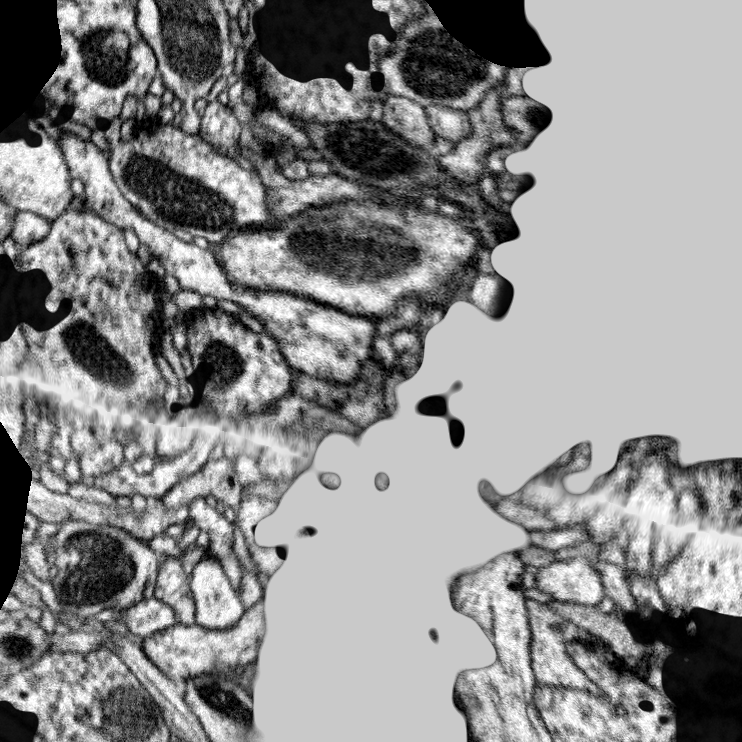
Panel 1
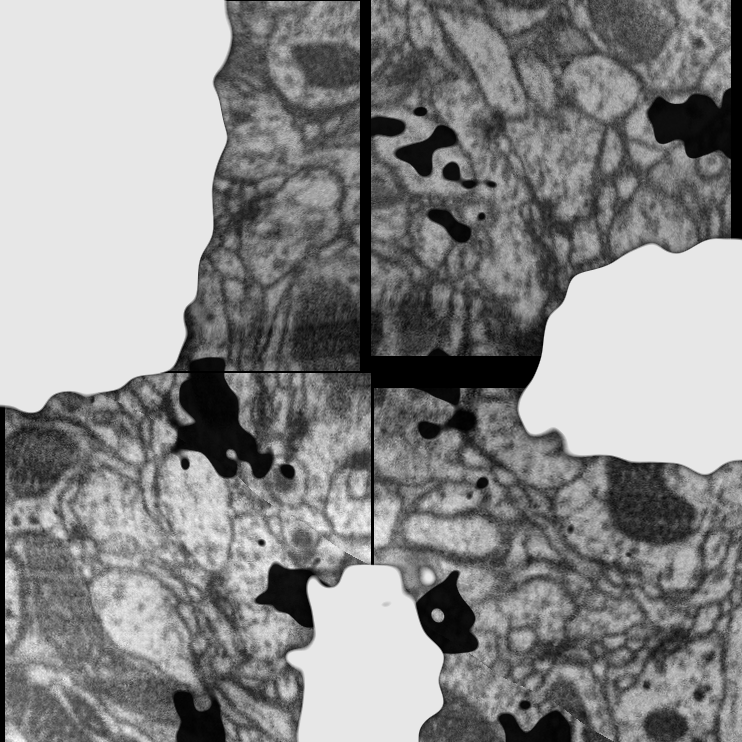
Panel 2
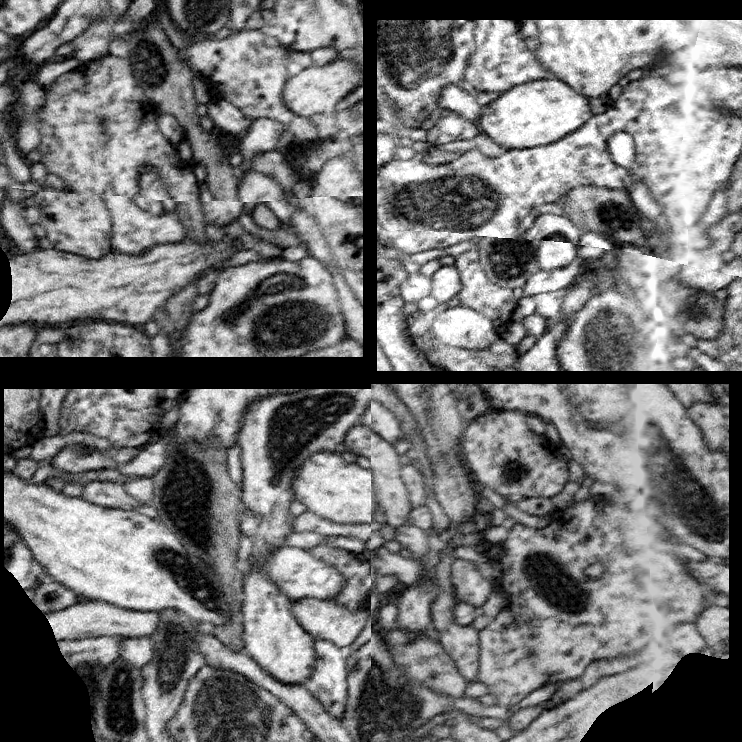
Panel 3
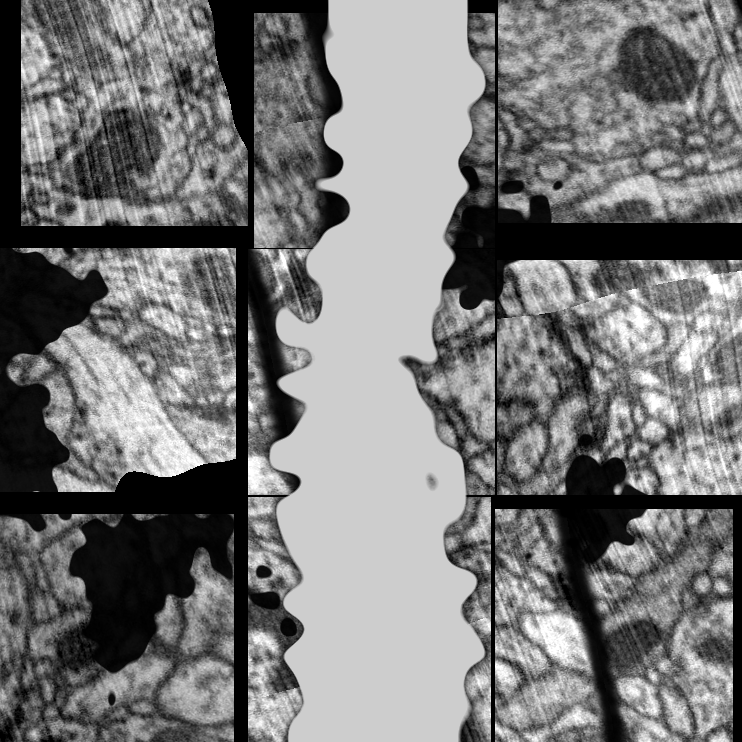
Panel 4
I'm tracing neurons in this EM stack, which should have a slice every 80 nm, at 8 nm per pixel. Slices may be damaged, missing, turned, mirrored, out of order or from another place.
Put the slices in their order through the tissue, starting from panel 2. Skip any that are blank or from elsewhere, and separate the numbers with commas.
2, 4, 3, 1

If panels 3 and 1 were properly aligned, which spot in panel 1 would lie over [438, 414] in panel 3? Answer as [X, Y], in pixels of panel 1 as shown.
[310, 424]

